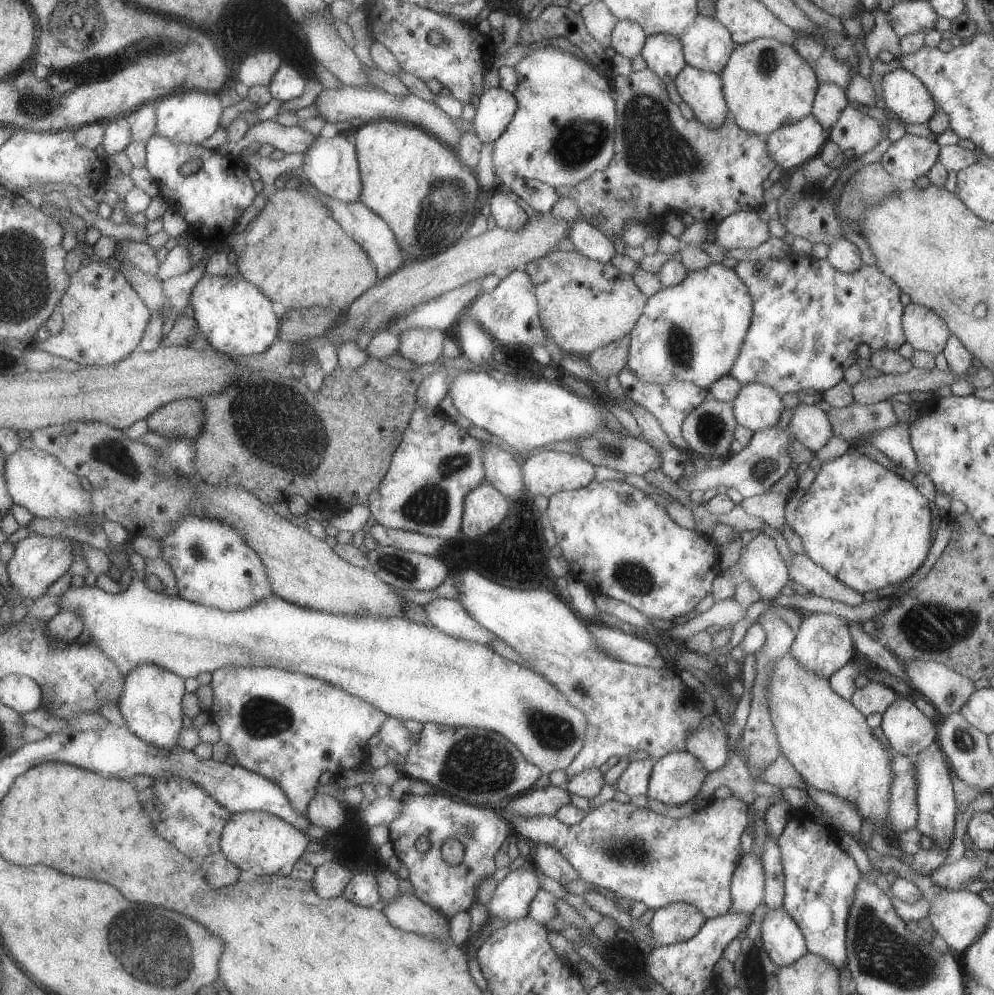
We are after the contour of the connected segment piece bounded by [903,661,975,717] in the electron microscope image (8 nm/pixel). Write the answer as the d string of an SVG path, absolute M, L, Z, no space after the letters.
M935 661L903 663L908 682L943 716L959 712L973 694L973 681Z

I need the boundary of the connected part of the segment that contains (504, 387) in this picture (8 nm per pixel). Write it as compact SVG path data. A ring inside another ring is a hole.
M484 370L453 375L449 396L458 412L511 447L524 451L549 442L582 439L606 427L592 400L585 400L548 379L533 384L497 381Z

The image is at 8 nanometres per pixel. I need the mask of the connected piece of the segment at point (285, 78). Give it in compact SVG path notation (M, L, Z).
M286 63L280 66L269 87L274 98L284 103L302 97L308 87L308 81L293 66Z

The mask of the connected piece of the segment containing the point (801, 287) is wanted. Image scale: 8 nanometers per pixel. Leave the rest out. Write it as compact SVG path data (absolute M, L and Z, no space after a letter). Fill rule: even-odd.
M789 251L787 254L779 258L768 258L759 260L738 260L732 268L735 274L741 279L741 282L747 287L748 293L752 298L752 315L750 318L750 325L747 329L744 341L741 343L738 355L736 356L733 366L730 368L731 376L734 376L742 385L747 383L759 383L770 386L781 396L787 392L789 394L797 394L800 390L815 390L815 392L825 392L831 386L835 386L841 382L845 368L849 368L854 363L857 355L855 348L859 344L867 344L872 351L879 351L885 349L888 351L897 351L899 346L906 341L902 329L902 311L905 309L901 306L899 301L900 288L885 274L877 268L877 266L868 266L862 264L856 271L852 273L844 273L836 268L833 268L827 259L814 259L811 255L804 255L798 251Z

